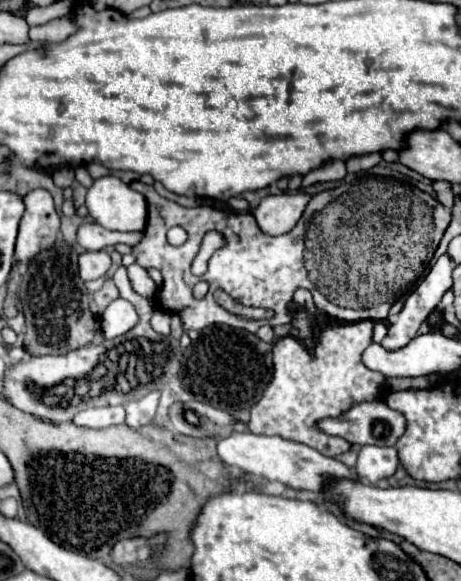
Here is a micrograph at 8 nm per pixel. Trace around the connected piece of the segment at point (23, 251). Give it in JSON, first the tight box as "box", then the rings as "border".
{"box":[16,189,60,263],"border":[[[34,189],[22,197],[26,211],[20,221],[16,239],[18,263],[34,259],[40,251],[54,245],[60,231],[60,217],[54,209],[52,195],[46,189]]]}

